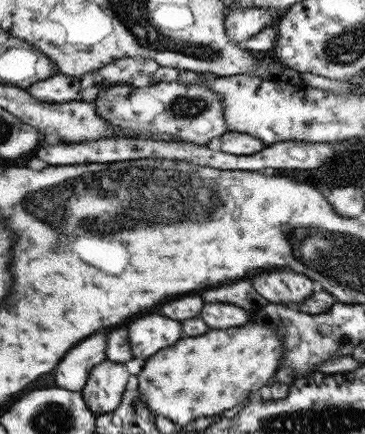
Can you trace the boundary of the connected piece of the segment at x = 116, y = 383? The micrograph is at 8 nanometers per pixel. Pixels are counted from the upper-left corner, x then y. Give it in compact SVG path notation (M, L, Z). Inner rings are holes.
M107 358L93 368L88 384L81 391L86 405L96 416L116 410L123 400L129 378L125 364L110 362Z

